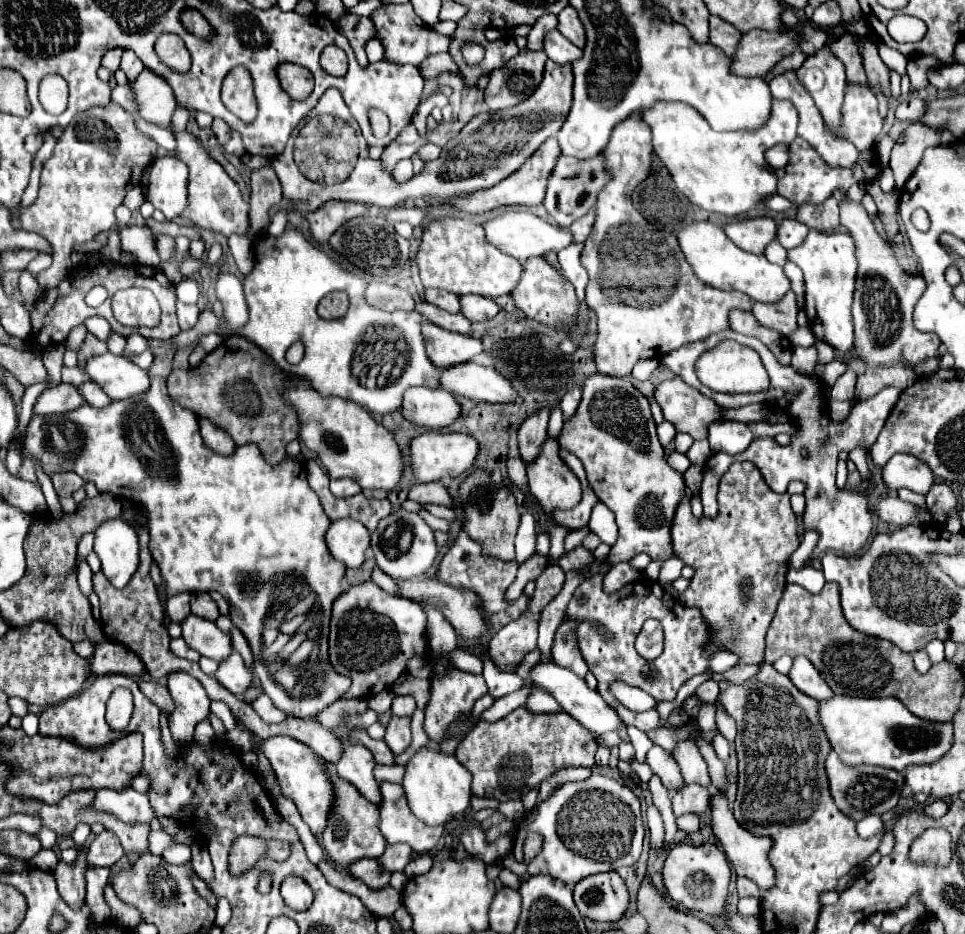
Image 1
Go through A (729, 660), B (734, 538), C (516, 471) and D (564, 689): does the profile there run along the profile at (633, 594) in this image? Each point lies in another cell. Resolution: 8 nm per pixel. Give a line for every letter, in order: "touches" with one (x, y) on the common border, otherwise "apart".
A: touches (709, 656)
B: touches (702, 618)
C: apart
D: touches (610, 705)

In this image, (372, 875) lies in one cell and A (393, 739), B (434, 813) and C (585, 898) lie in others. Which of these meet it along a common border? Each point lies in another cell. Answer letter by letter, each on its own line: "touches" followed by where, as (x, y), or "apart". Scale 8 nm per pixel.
A: apart
B: apart
C: apart

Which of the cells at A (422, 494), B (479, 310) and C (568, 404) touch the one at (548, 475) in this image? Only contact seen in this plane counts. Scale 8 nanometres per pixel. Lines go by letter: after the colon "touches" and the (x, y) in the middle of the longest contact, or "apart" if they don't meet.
A: apart
B: apart
C: apart

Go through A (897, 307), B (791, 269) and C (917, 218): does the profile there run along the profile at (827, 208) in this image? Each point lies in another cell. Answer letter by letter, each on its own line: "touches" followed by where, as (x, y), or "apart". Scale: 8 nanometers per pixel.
A: touches (838, 213)
B: apart
C: apart

